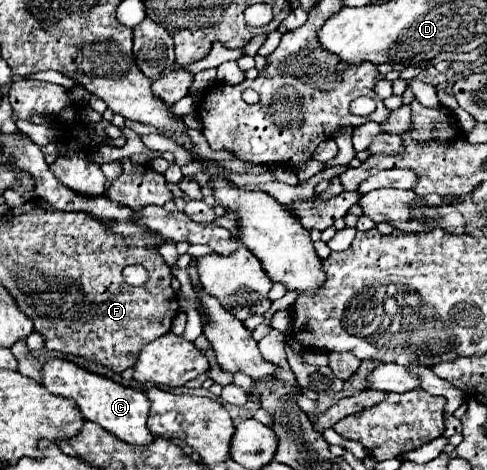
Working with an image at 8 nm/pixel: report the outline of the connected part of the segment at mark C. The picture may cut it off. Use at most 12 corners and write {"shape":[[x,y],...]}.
{"shape":[[45,359],[49,393],[85,419],[147,445],[149,401],[73,361]]}

